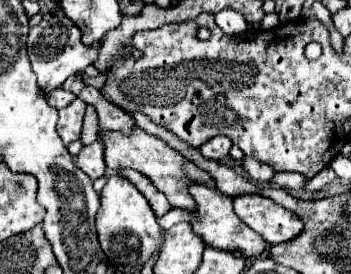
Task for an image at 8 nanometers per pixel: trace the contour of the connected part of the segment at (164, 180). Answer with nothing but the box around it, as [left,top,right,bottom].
[99,129,215,211]

